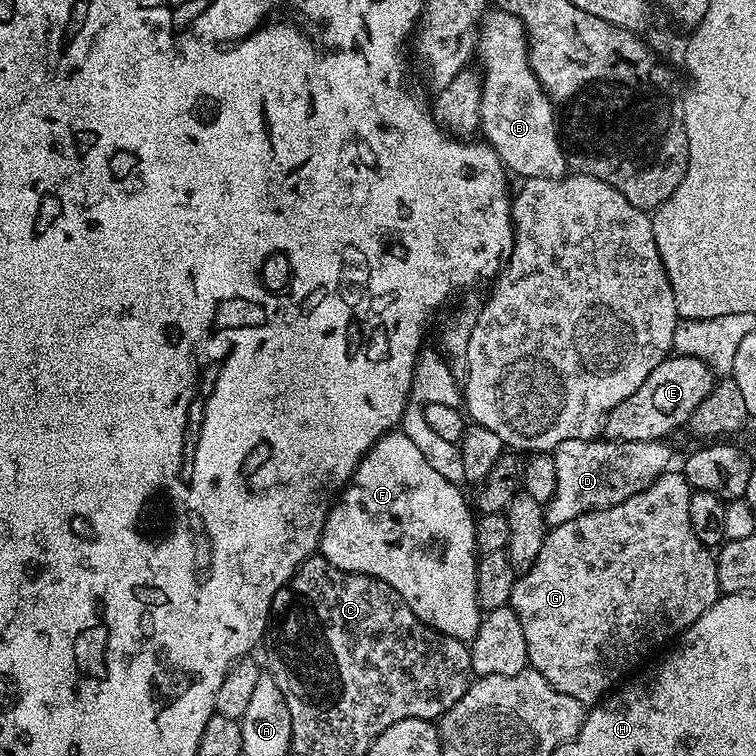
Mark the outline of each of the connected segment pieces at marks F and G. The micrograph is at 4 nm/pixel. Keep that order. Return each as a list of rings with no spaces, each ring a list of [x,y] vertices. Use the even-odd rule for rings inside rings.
[[[393,430],[388,435],[381,436],[372,445],[372,449],[365,456],[360,457],[360,464],[352,473],[352,479],[344,485],[339,493],[339,496],[341,495],[340,501],[338,501],[338,496],[335,503],[329,507],[328,517],[324,519],[324,529],[320,531],[319,555],[343,572],[356,572],[359,576],[373,576],[375,580],[381,580],[383,584],[389,584],[395,590],[396,595],[410,606],[413,614],[424,624],[427,624],[429,628],[439,632],[441,636],[450,636],[452,639],[461,642],[471,641],[472,637],[476,635],[482,615],[482,610],[476,602],[476,561],[478,559],[475,543],[476,522],[469,501],[460,491],[461,489],[457,485],[452,484],[446,478],[442,478],[442,474],[438,474],[426,462],[422,450],[418,450],[418,446],[414,444],[408,435],[403,431]]]
[[[666,471],[653,484],[646,486],[646,490],[626,498],[626,502],[622,502],[618,506],[603,508],[597,512],[587,512],[578,518],[570,518],[570,522],[562,522],[557,528],[551,529],[545,535],[542,550],[538,550],[538,558],[534,558],[534,564],[530,566],[530,570],[517,575],[512,587],[510,606],[514,610],[514,614],[518,614],[518,622],[522,622],[528,662],[535,672],[542,674],[542,678],[546,678],[546,682],[550,682],[550,686],[554,686],[554,690],[558,690],[562,694],[570,694],[570,698],[574,698],[585,706],[599,704],[629,673],[639,669],[641,667],[639,664],[659,644],[667,645],[669,642],[675,641],[680,633],[685,632],[695,620],[702,618],[702,614],[706,614],[706,610],[710,610],[710,606],[714,606],[714,602],[720,599],[722,593],[716,573],[715,555],[705,548],[702,542],[698,542],[694,528],[690,526],[690,498],[693,491],[684,477],[683,471]]]

